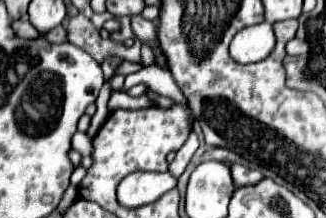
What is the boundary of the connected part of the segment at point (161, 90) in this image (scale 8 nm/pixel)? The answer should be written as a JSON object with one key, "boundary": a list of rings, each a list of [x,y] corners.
{"boundary":[[[151,64],[151,66],[135,72],[135,74],[129,74],[127,80],[125,80],[125,90],[129,90],[131,86],[135,86],[139,82],[149,82],[149,90],[151,92],[155,92],[159,96],[167,96],[173,102],[185,104],[185,96],[177,88],[177,84],[175,84],[175,80],[173,80],[169,70],[161,70],[155,64]]]}

